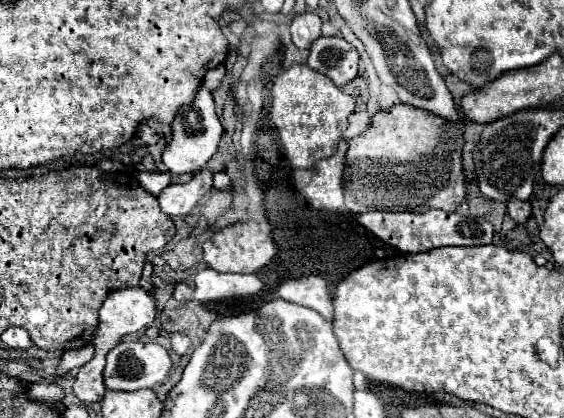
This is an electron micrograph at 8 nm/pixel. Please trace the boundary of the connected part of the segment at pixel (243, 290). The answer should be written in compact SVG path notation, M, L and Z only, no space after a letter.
M205 269L201 273L201 285L191 291L185 283L179 283L173 289L173 299L185 303L189 299L241 299L255 297L265 289L265 283L257 275L237 275L237 273L217 273L213 269Z

